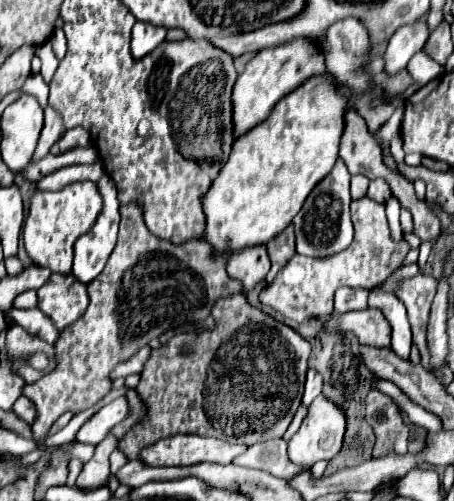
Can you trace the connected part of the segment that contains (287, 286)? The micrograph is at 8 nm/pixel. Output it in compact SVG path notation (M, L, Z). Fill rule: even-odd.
M364 196L352 200L352 222L354 222L354 242L336 256L326 256L324 260L314 260L308 256L296 254L274 278L270 286L260 292L260 302L278 310L286 318L304 322L314 316L324 316L334 308L334 292L340 286L362 286L374 288L384 282L398 266L402 266L410 246L408 242L396 244L390 236L384 204Z

